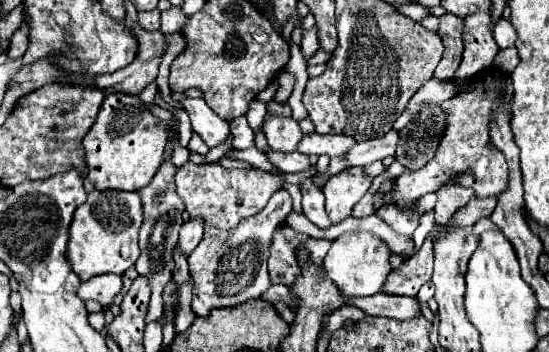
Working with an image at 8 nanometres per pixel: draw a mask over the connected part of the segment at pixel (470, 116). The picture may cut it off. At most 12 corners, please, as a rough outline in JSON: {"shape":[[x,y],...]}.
{"shape":[[486,69],[442,103],[446,131],[420,171],[404,171],[386,203],[444,183],[476,197],[506,187],[492,111],[512,99],[510,75]]}

